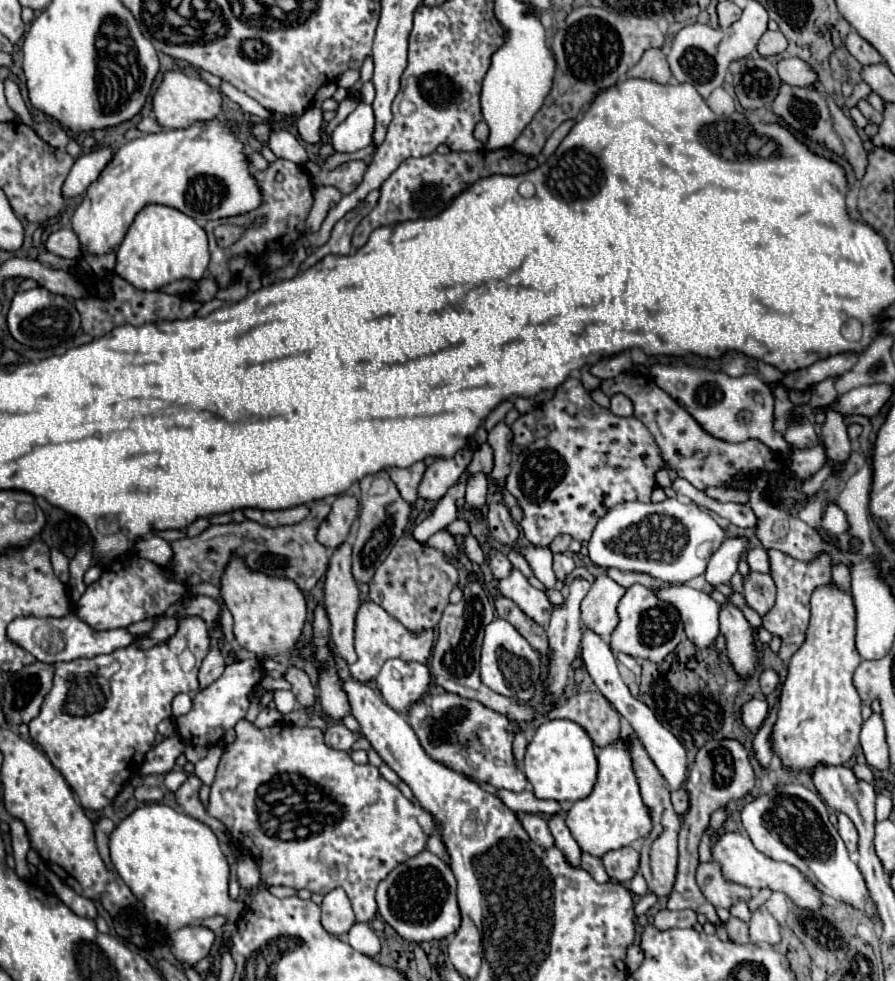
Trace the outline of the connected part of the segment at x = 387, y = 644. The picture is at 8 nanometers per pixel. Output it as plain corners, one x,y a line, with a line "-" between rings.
370,600
362,602
356,614
356,634
354,634
354,648
358,654
358,662
350,666
350,672
358,682
368,682
380,672
382,664
388,658
402,658
406,662
426,664
432,652
432,644
434,644
432,630
422,634
412,634
400,622
396,622
388,612
384,612
378,604

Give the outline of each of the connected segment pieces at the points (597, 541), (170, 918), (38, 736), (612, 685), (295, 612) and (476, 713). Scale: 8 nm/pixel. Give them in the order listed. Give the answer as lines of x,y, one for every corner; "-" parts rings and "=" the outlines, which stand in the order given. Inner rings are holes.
668,498
660,504
626,502
626,504
618,504
614,508
610,508
610,512
606,512
606,516
602,516
602,520
598,520
598,524
592,532
592,538
588,542
588,550
590,550
590,560
596,566
618,568
622,572
640,572
640,574
648,574
656,580
662,580
662,582
684,584
690,578
704,574
710,556
720,548
724,538
726,538
724,530
716,524
716,520
706,510
698,508
692,502
684,504
676,498
=
146,804
134,810
124,822
120,822
120,826
110,836
110,854
116,872
144,906
140,916
152,926
150,930
158,938
166,938
170,932
192,926
194,922
210,916
224,916
228,922
237,922
244,912
245,905
230,900
228,896
230,866
212,828
188,814
176,812
166,804
=
182,618
176,636
172,636
164,646
156,646
156,648
150,648
150,650
138,650
136,646
128,646
128,648
116,650
114,654
96,656
92,660
78,658
78,660
54,664
52,688
50,688
50,692
46,694
46,698
42,702
40,713
28,724
30,726
30,736
46,752
52,766
72,786
72,790
76,792
76,796
78,796
78,800
80,800
80,804
84,809
98,811
105,808
110,804
110,800
122,790
122,786
138,774
146,752
154,746
156,732
158,732
156,726
164,718
172,716
174,696
180,694
180,692
188,694
192,690
198,690
196,674
198,674
198,668
200,668
208,648
210,648
210,638
208,638
206,624
200,618
-
184,650
190,650
196,658
196,666
190,672
184,672
178,664
178,656
-
114,662
118,662
118,666
110,672
110,676
96,676
102,688
98,688
98,682
94,678
72,676
70,678
70,692
68,692
66,682
68,682
70,674
80,674
80,672
92,672
94,674
94,668
96,670
102,668
102,666
110,668
-
102,690
106,694
106,706
104,706
104,710
98,712
98,708
102,708
-
66,692
68,692
68,698
66,698
-
64,698
66,698
66,712
70,712
70,716
66,716
62,712
-
90,712
98,712
98,714
90,716
-
72,716
86,716
86,718
72,718
=
584,626
584,632
582,632
582,660
584,660
584,666
590,674
590,678
594,680
594,684
598,686
598,690
612,702
612,706
618,710
618,714
622,718
626,718
630,722
630,726
634,728
636,732
636,738
640,740
640,744
644,746
644,750
648,752
648,756
652,758
652,762
656,764
656,768
660,770
660,774
664,776
664,780
670,784
672,790
678,790
682,788
684,780
686,780
686,768
688,768
688,762
686,762
686,750
684,746
676,740
674,734
670,734
654,716
654,712
642,704
638,698
634,698
628,690
628,686
624,684
620,672
618,672
618,662
610,650
610,646
594,632
590,632
590,628
=
234,556
222,574
220,596
234,616
234,636
244,650
254,656
280,660
296,648
306,622
306,598
294,580
286,580
284,576
266,576
264,572
250,572
250,568
=
452,692
444,694
426,694
420,700
416,700
410,706
410,712
406,714
408,724
416,732
424,752
438,760
440,764
446,764
446,768
460,772
476,782
486,782
496,788
504,788
510,792
522,792
526,790
526,776
516,768
514,756
512,756
512,722
508,716
494,712
492,708
486,708
478,700
462,698
-
482,736
482,750
470,756
470,746

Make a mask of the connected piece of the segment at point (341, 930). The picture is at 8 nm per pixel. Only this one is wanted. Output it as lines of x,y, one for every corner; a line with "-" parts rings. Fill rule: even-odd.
336,888
324,896
322,902
322,926
326,932
338,938
346,938
346,932
356,924
352,904
342,888

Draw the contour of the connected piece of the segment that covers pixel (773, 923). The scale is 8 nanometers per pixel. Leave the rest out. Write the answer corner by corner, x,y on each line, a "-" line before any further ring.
760,906
754,914
752,920
748,922
750,926
750,940
752,942
768,942
768,944
776,944
780,940
780,924
778,920
764,910
766,906

